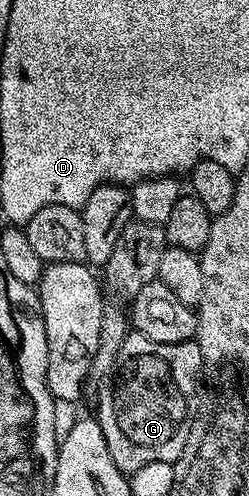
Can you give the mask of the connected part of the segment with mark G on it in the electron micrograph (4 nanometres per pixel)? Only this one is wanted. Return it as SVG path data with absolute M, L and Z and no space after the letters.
M131 332L124 340L120 352L116 352L116 360L110 373L106 375L98 390L98 411L96 417L104 432L104 440L108 444L108 452L123 474L130 476L134 471L152 461L168 461L175 463L184 452L184 444L190 435L192 413L190 414L190 398L200 386L202 357L197 341L180 344L156 344L156 340L148 340L148 336Z

